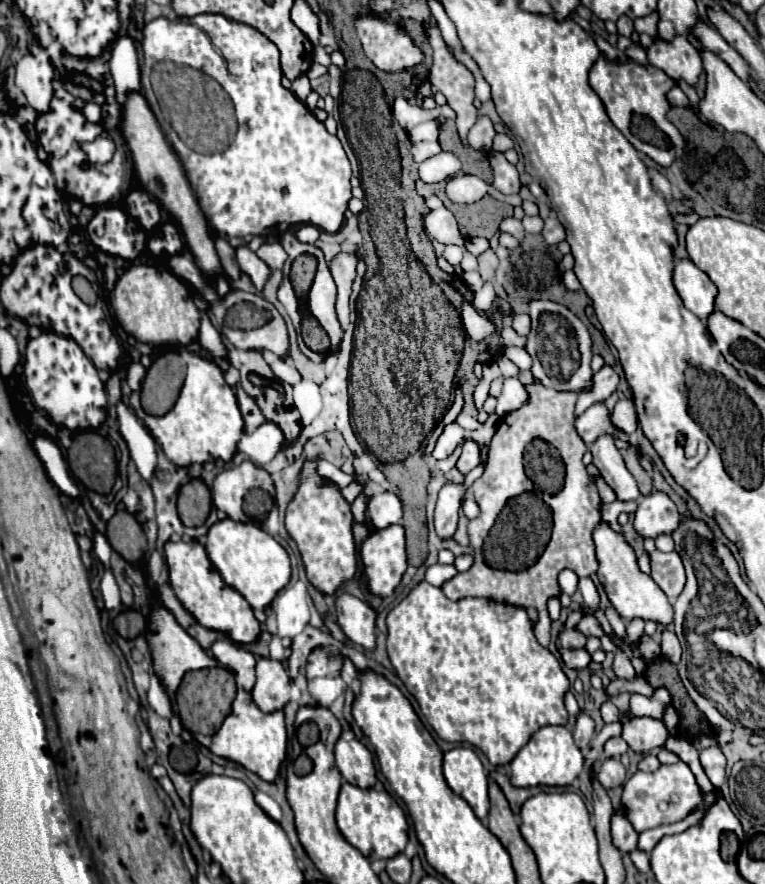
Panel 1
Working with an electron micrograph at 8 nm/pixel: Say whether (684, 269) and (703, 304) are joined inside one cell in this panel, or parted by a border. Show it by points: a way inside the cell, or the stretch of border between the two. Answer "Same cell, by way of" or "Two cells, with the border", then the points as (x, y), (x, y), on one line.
Same cell, by way of (695, 286)

